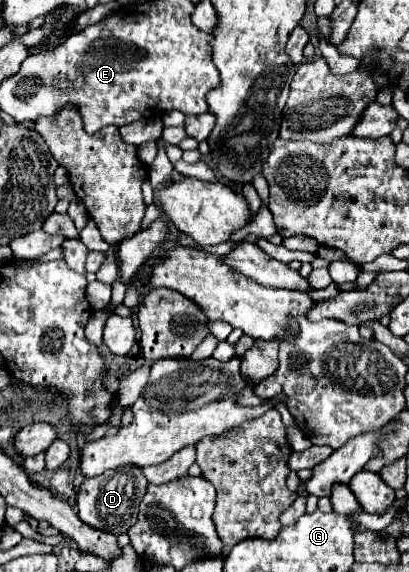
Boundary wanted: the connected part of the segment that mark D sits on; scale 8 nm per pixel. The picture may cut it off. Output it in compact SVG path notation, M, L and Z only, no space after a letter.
M125 465L127 471L105 471L99 477L87 477L79 485L79 495L77 495L77 511L79 519L85 521L87 525L121 535L127 533L131 525L137 523L137 513L139 513L139 501L147 493L149 481L145 479L141 467L137 465Z

